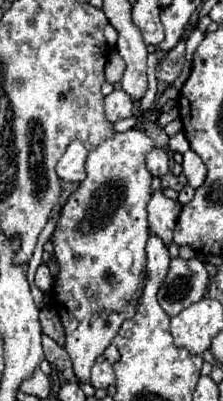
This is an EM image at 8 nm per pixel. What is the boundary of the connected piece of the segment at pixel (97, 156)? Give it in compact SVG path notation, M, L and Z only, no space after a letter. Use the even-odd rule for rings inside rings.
M131 128L123 134L101 142L89 152L85 170L87 178L81 182L79 190L69 196L67 204L61 208L61 218L51 242L55 246L55 256L59 264L59 278L53 286L57 298L57 312L65 326L65 350L73 362L73 374L79 384L89 382L91 368L95 360L105 352L115 334L119 332L123 320L135 314L135 306L143 294L145 286L145 242L149 238L147 224L147 202L151 198L151 174L145 168L145 158L153 150L153 140Z

